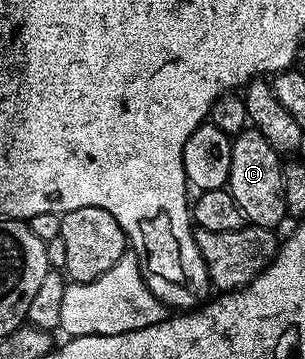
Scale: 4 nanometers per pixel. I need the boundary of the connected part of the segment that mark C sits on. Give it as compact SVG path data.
M252 126L245 127L239 135L232 137L232 142L229 193L235 202L239 202L239 210L243 210L248 223L260 228L280 229L280 224L287 220L281 181L282 157L273 149L271 142L267 142L267 138L263 138L263 134Z

